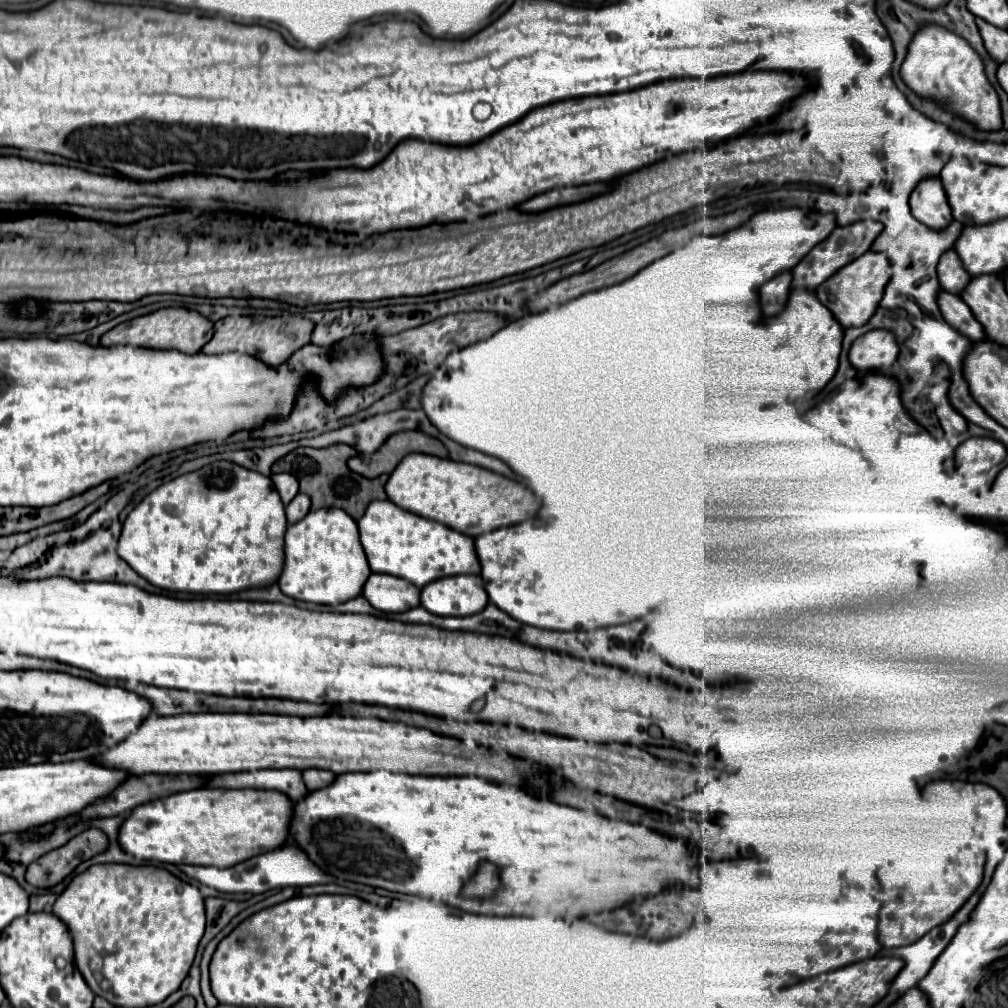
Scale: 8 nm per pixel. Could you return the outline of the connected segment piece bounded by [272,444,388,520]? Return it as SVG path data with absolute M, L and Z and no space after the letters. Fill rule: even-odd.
M334 444L330 448L320 448L320 450L318 448L296 448L288 456L278 460L272 466L272 472L288 472L288 474L296 476L300 482L300 492L308 494L312 500L312 510L342 508L354 520L360 520L360 516L364 516L364 512L372 500L388 498L384 492L384 484L386 484L388 476L370 480L370 478L364 478L364 476L352 472L346 466L346 462L348 462L348 458L352 458L356 454L358 452L352 450L352 446L344 446L344 444Z

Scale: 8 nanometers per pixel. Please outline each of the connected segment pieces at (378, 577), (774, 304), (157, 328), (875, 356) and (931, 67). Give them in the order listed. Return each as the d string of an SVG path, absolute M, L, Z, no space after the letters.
M370 574L362 596L380 612L406 612L420 606L420 590L388 574Z
M782 272L776 278L772 278L768 284L762 286L760 306L762 306L764 316L776 316L784 308L790 296L790 282L792 282L792 274Z
M160 308L152 314L146 316L138 316L130 322L118 324L116 328L108 330L100 344L102 346L116 346L116 344L132 344L132 346L142 346L142 348L158 348L158 350L166 350L166 348L174 348L186 354L196 354L200 352L200 348L212 338L214 334L214 324L202 316L196 310L190 308Z
M870 330L864 336L856 338L848 360L858 372L888 370L898 358L898 346L894 334L888 330Z
M924 24L920 32L914 34L906 56L908 66L908 86L920 96L938 98L948 104L956 114L976 124L980 130L1002 128L1000 100L992 84L984 74L984 64L974 48L954 32L940 28L938 24Z

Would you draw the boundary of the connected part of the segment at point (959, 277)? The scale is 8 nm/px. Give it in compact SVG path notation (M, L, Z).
M954 248L944 252L944 256L940 258L938 280L940 280L940 288L952 294L960 294L970 282L970 276L968 272L964 272L964 266L960 264L960 256L956 256Z

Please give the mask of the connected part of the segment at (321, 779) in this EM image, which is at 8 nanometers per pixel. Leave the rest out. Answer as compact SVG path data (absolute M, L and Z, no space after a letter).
M304 770L304 782L306 782L306 788L308 792L314 792L314 790L320 790L320 788L326 788L328 784L332 784L336 780L336 774L328 772L328 770Z

